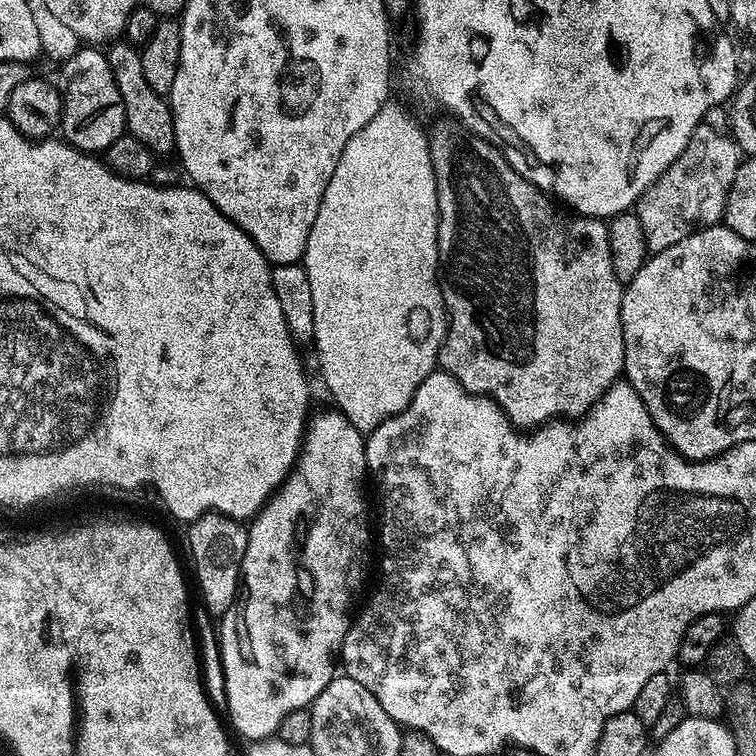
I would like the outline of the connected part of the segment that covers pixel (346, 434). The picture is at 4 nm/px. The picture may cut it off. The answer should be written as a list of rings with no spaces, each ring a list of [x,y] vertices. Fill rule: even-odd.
[[[328,406],[325,412],[313,411],[309,415],[304,438],[300,441],[300,453],[296,455],[295,466],[263,508],[256,513],[248,528],[246,554],[242,565],[242,588],[245,593],[248,591],[248,597],[244,600],[244,616],[229,614],[219,623],[220,632],[224,635],[220,640],[220,660],[224,663],[224,696],[228,699],[228,716],[232,719],[233,726],[242,735],[248,736],[247,738],[275,737],[280,731],[282,718],[299,708],[308,708],[337,675],[338,653],[344,644],[350,617],[353,615],[352,599],[364,580],[364,567],[368,564],[368,543],[372,540],[372,532],[368,529],[368,504],[364,501],[363,480],[364,476],[369,475],[365,443],[365,433],[358,431],[335,407]]]

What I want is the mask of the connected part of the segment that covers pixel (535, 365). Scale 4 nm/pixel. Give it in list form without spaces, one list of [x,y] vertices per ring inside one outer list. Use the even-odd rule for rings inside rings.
[[[448,118],[448,121],[441,128],[431,129],[428,132],[428,149],[430,150],[430,158],[434,166],[434,178],[436,179],[436,189],[438,190],[438,250],[440,251],[438,279],[440,281],[440,293],[444,299],[444,310],[448,313],[448,333],[444,335],[444,345],[440,347],[439,367],[443,371],[449,372],[466,391],[473,392],[479,396],[491,396],[503,408],[509,420],[519,429],[532,430],[555,418],[579,418],[583,416],[592,405],[599,402],[600,395],[611,384],[617,383],[621,379],[624,371],[624,335],[622,334],[622,298],[624,297],[624,289],[621,280],[614,274],[614,266],[610,258],[608,224],[603,219],[595,216],[573,214],[571,211],[558,206],[557,201],[549,196],[548,193],[543,192],[541,188],[534,187],[526,178],[522,178],[522,174],[518,174],[518,170],[514,170],[514,166],[510,166],[510,162],[506,162],[506,158],[500,153],[500,149],[495,144],[491,144],[488,140],[483,140],[482,137],[471,132],[469,128],[465,128],[455,118]]]

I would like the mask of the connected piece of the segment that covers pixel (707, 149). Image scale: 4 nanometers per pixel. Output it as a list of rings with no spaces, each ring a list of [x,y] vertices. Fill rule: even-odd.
[[[702,122],[698,125],[692,132],[690,142],[686,142],[682,154],[678,154],[676,161],[640,195],[639,200],[634,205],[638,222],[642,224],[642,234],[649,253],[655,254],[666,250],[666,246],[674,246],[674,242],[682,242],[682,238],[686,238],[698,228],[719,225],[724,215],[728,191],[741,163],[742,153],[731,135],[724,133],[723,136],[722,133],[715,132],[708,125],[708,122]]]

